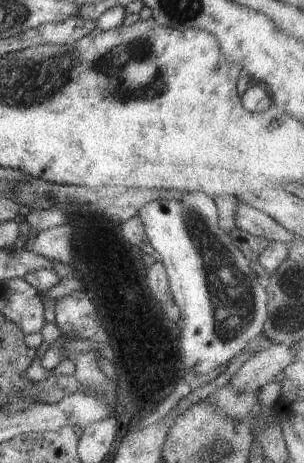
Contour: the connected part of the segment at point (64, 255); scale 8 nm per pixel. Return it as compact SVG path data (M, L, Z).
M69 224L50 227L37 232L34 237L27 240L27 246L37 254L43 254L48 259L62 264L73 264L72 251L72 227Z

